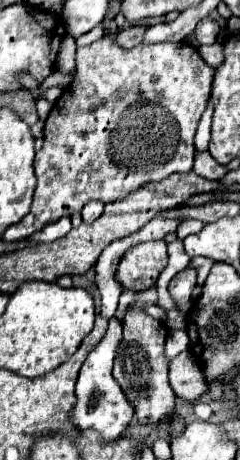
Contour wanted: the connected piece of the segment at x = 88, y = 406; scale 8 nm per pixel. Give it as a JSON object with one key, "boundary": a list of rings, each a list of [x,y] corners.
{"boundary":[[[113,317],[113,319],[109,319],[109,327],[107,327],[105,337],[91,349],[89,357],[85,359],[85,363],[79,371],[79,379],[75,385],[77,402],[75,409],[71,411],[71,423],[73,425],[95,429],[103,437],[105,443],[121,437],[121,433],[125,431],[125,427],[129,425],[131,417],[133,417],[133,405],[127,401],[119,383],[111,375],[113,357],[115,357],[119,337],[121,337],[121,321],[117,321]]]}

